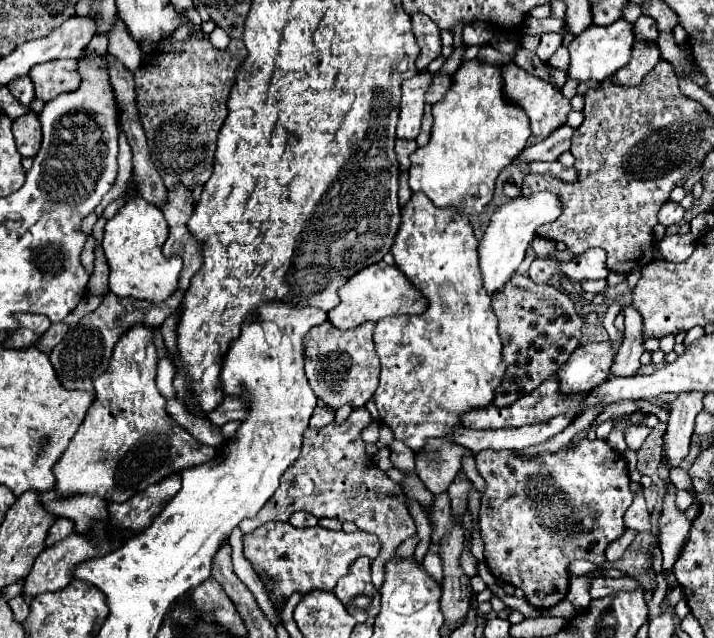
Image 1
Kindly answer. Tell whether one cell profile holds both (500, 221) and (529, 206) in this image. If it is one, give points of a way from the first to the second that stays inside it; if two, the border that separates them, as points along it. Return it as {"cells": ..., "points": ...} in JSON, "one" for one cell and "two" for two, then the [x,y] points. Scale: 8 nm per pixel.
{"cells":"one","points":[[514,214]]}

